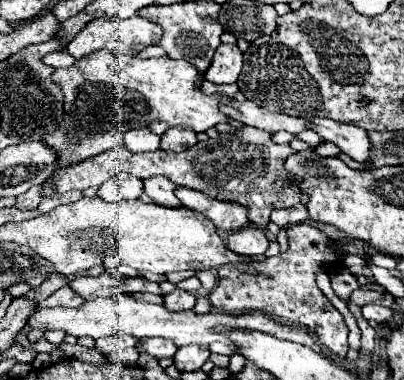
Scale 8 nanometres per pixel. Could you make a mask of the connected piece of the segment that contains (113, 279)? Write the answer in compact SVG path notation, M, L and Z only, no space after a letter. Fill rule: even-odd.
M109 270L99 276L79 276L71 282L71 288L81 294L85 300L95 300L99 296L115 296L115 294L131 294L131 292L151 292L163 294L159 284L149 282L141 276L137 278L123 278Z

